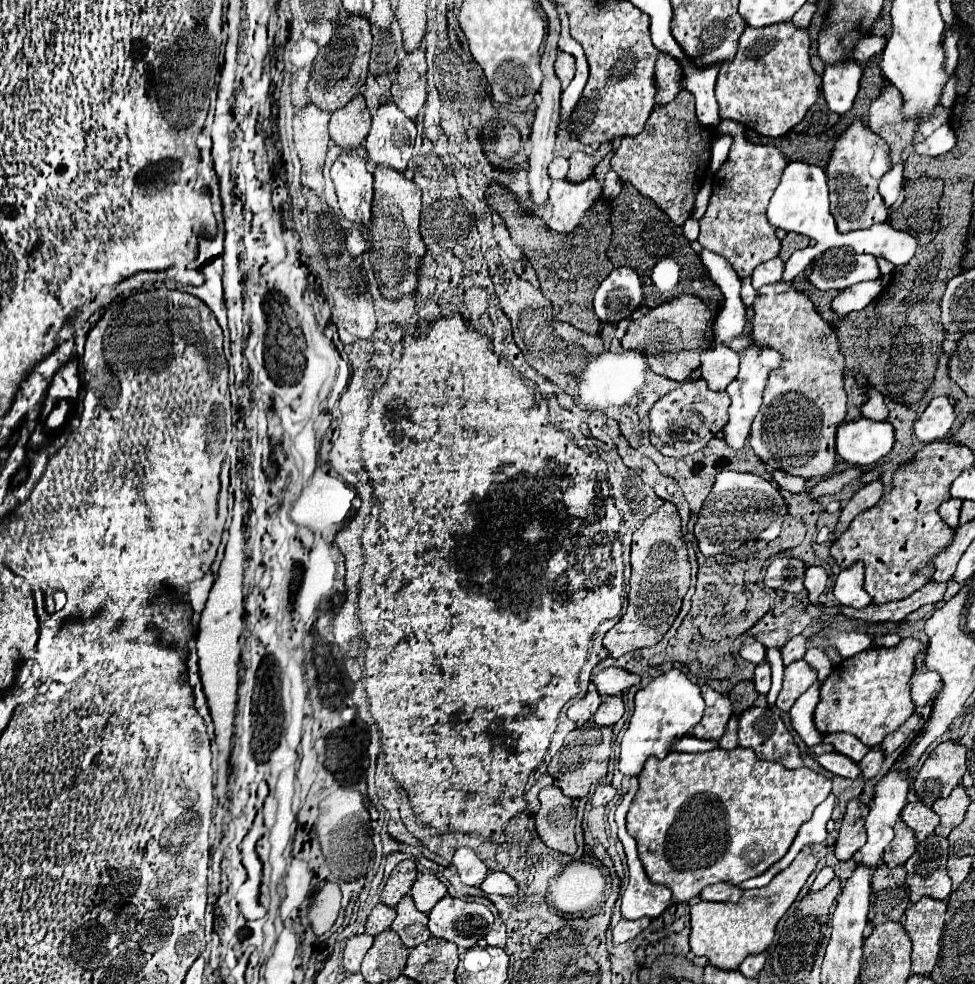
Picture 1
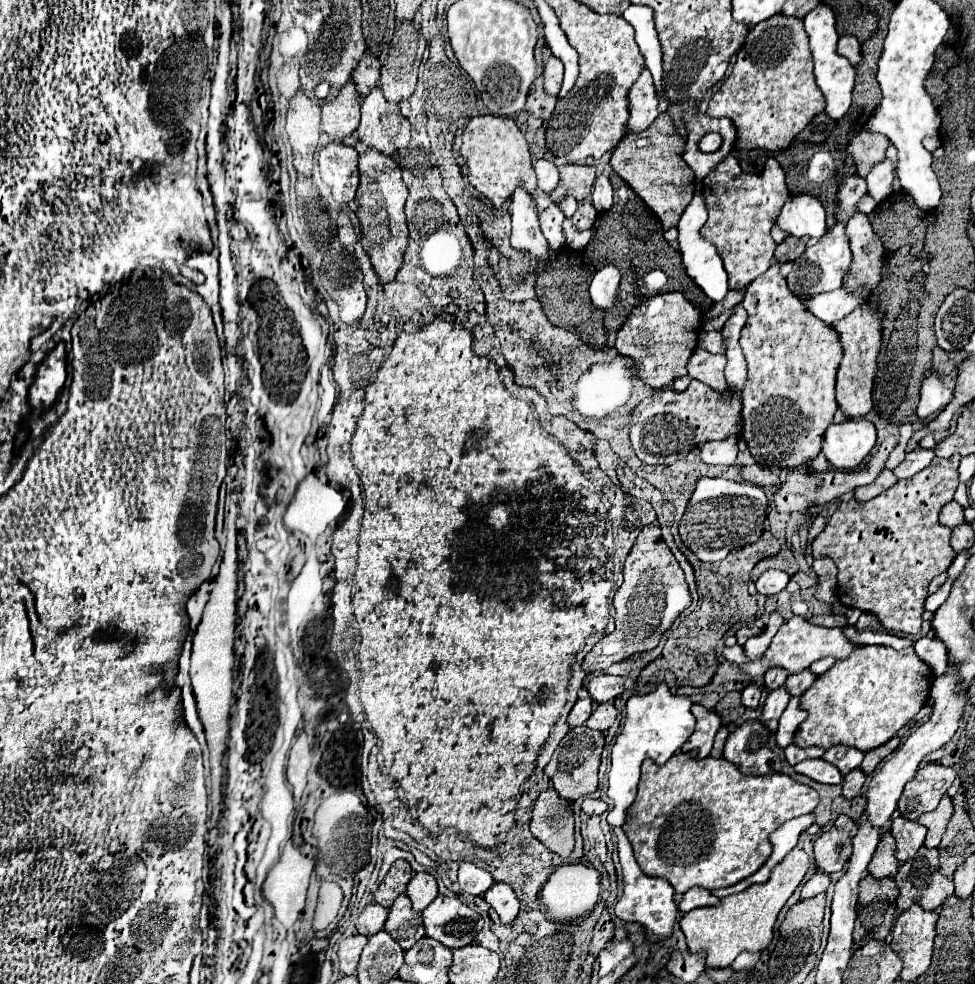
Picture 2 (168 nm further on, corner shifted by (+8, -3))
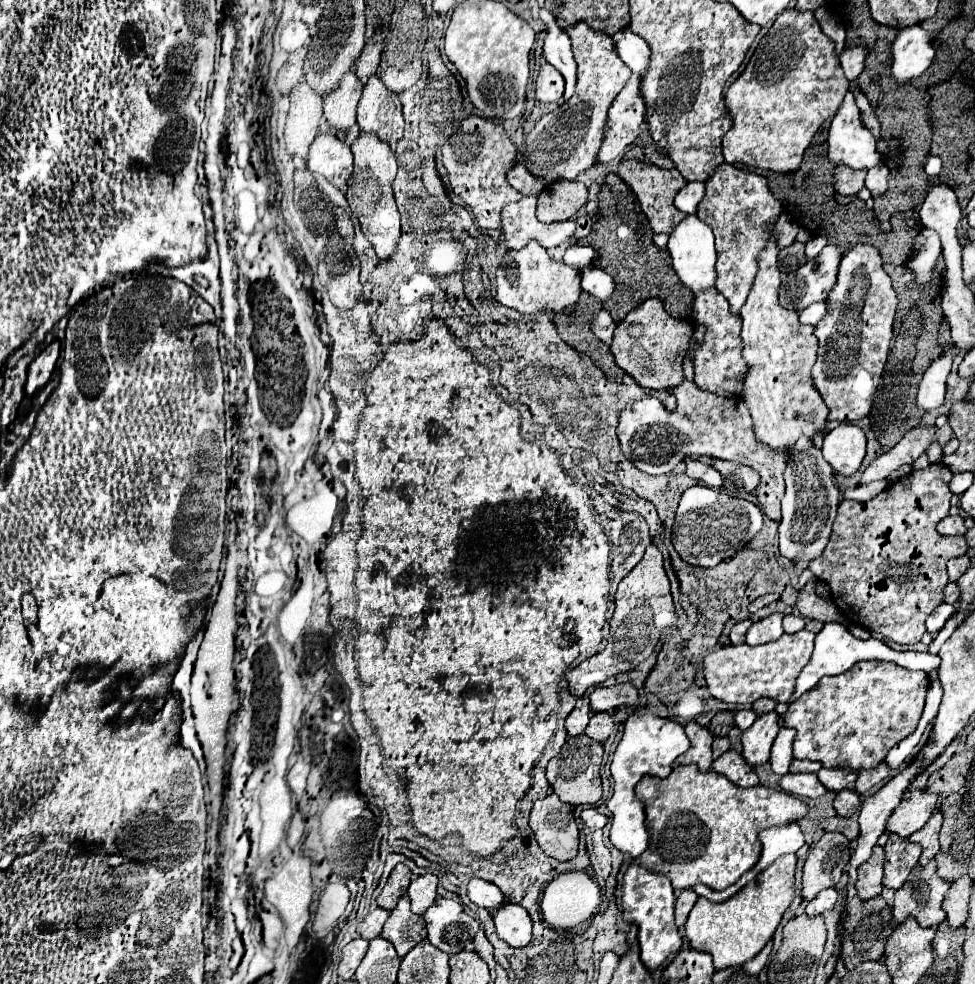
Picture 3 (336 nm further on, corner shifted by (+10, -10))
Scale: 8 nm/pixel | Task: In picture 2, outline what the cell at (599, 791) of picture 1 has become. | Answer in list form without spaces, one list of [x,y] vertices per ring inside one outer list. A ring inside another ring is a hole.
[[[586,797],[582,803],[582,811],[586,815],[602,815],[608,809],[604,799],[596,799],[596,797]]]

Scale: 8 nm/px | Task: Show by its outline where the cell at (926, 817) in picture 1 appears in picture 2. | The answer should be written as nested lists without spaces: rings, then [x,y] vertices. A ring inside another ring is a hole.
[[[900,815],[892,821],[890,833],[896,839],[896,857],[898,857],[898,861],[908,861],[924,845],[926,827],[920,825],[918,821],[910,821],[910,819]]]

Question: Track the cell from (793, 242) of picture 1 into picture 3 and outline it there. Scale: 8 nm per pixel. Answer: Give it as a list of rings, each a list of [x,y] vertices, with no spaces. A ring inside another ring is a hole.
[[[794,242],[788,248],[782,248],[778,254],[778,268],[780,272],[794,272],[796,268],[806,264],[806,254],[804,254],[804,244]]]

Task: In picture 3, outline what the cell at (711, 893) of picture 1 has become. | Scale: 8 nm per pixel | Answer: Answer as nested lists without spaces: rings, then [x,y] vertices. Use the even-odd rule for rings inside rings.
[[[682,890],[680,896],[676,898],[676,926],[678,928],[684,926],[692,906],[696,904],[696,900],[698,900],[698,894],[696,892],[688,892],[688,890]]]

